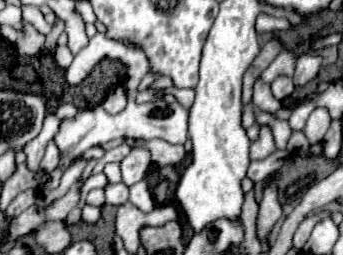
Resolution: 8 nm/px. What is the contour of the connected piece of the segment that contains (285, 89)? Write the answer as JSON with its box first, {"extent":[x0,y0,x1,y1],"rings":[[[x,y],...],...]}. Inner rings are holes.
{"extent":[271,75,295,101],"rings":[[[279,75],[279,77],[275,77],[275,79],[271,81],[271,93],[273,93],[273,97],[279,99],[279,101],[287,99],[287,97],[293,93],[293,89],[295,89],[293,79],[287,77],[287,75]]]}

